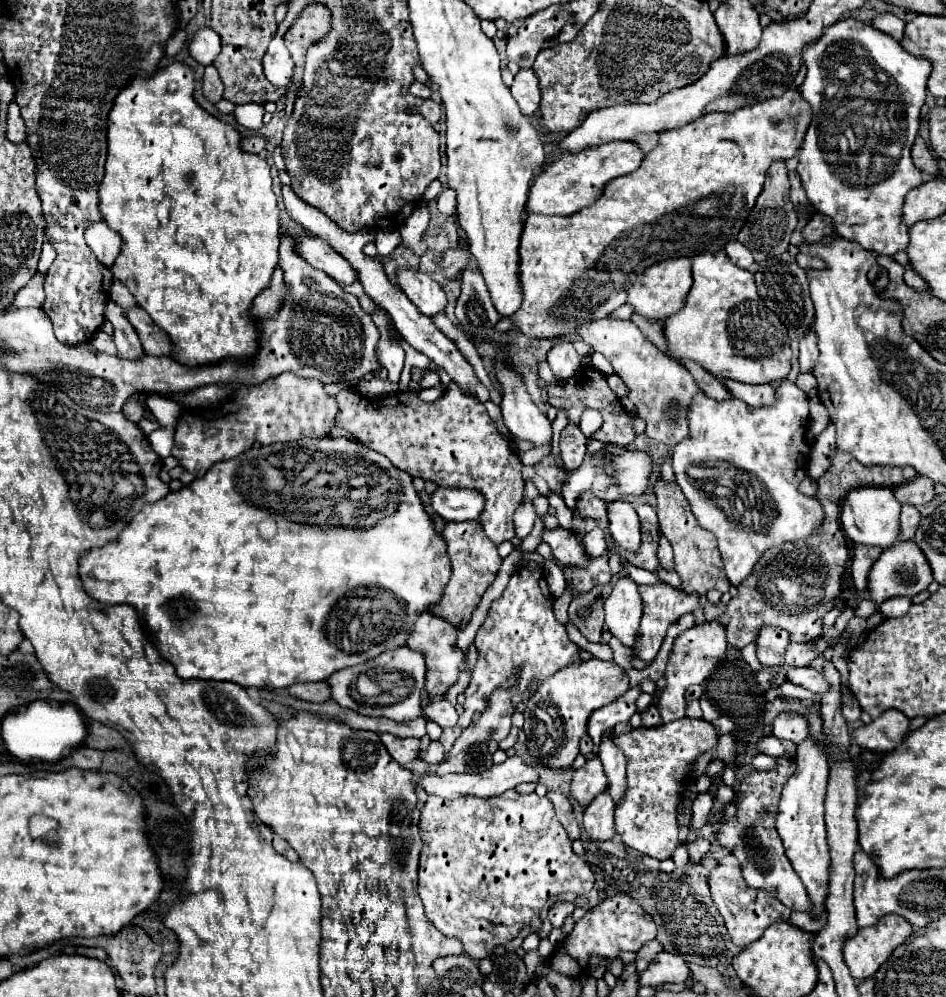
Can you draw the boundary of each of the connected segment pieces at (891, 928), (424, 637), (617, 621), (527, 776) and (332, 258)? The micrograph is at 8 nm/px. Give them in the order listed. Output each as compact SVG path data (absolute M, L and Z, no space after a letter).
M885 915L873 927L859 929L843 945L843 959L855 981L873 977L873 973L889 959L895 947L899 947L913 927L899 915Z
M423 611L415 625L413 631L407 639L407 645L419 653L425 655L425 663L427 663L427 677L425 677L425 691L431 695L443 695L459 677L459 663L463 659L461 649L457 647L457 629L451 623L445 623L433 615L429 615L427 611Z
M619 577L613 593L605 601L605 627L625 647L633 649L641 619L641 597L629 577Z
M515 755L515 757L509 757L505 763L491 765L487 771L477 773L477 775L463 773L463 775L445 775L445 777L439 777L439 775L425 773L425 775L421 775L419 785L427 791L427 795L437 795L437 797L443 797L443 799L457 799L461 795L477 795L477 797L501 795L501 793L513 789L515 785L519 785L523 781L537 783L539 781L539 773L531 765L527 765L519 755Z
M301 231L297 235L291 235L291 239L293 251L297 251L297 255L301 255L311 267L325 271L329 277L343 285L351 285L353 281L357 281L357 271L349 267L349 263L321 237L309 231Z

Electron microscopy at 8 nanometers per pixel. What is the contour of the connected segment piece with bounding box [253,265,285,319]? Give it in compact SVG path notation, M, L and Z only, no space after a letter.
M277 265L277 267L275 267L275 271L273 271L273 281L271 281L271 287L269 287L267 291L263 291L263 293L255 299L253 313L255 313L259 319L273 315L273 311L277 311L277 309L281 307L281 297L283 297L283 291L285 291L283 271L281 271L281 267Z

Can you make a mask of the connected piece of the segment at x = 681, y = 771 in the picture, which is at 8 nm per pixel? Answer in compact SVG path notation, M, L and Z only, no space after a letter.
M683 717L659 727L643 727L627 735L615 735L613 741L627 759L627 787L619 805L615 805L615 831L623 843L639 853L659 861L669 859L675 847L679 847L675 807L681 801L685 779L697 755L717 745L717 733L705 719Z

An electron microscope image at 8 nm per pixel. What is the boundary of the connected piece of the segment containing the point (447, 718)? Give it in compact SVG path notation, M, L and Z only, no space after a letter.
M437 701L421 707L421 717L437 723L439 727L453 727L453 723L457 723L457 711L449 701Z

